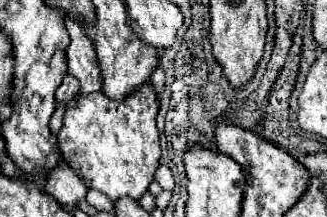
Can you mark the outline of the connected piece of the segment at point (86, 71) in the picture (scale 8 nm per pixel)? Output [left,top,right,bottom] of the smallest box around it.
[65,18,103,96]

